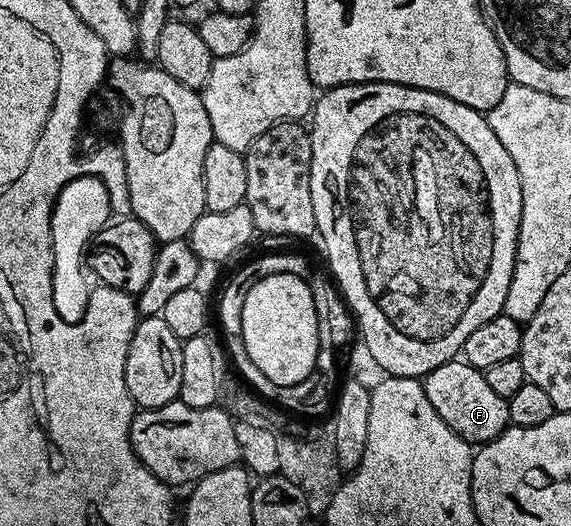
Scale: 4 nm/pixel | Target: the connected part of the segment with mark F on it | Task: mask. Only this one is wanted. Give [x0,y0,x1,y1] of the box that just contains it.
[422,358,511,446]

